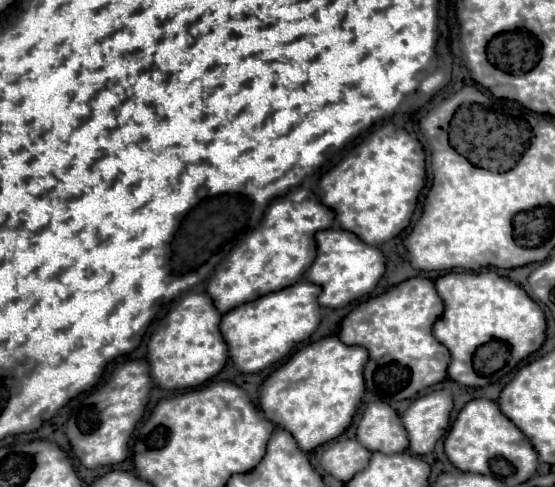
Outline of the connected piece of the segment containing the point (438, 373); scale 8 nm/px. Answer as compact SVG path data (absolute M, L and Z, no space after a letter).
M416 276L416 278L410 278L410 280L390 288L388 292L384 292L378 298L370 298L366 302L362 302L344 318L344 322L340 326L340 334L338 334L340 340L344 344L364 346L370 352L370 360L364 370L366 388L368 388L370 398L394 404L394 402L412 398L418 392L426 390L428 386L434 386L446 378L446 370L450 364L450 352L444 344L440 344L432 336L432 326L442 316L442 312L444 312L444 304L436 292L434 282L430 278Z

